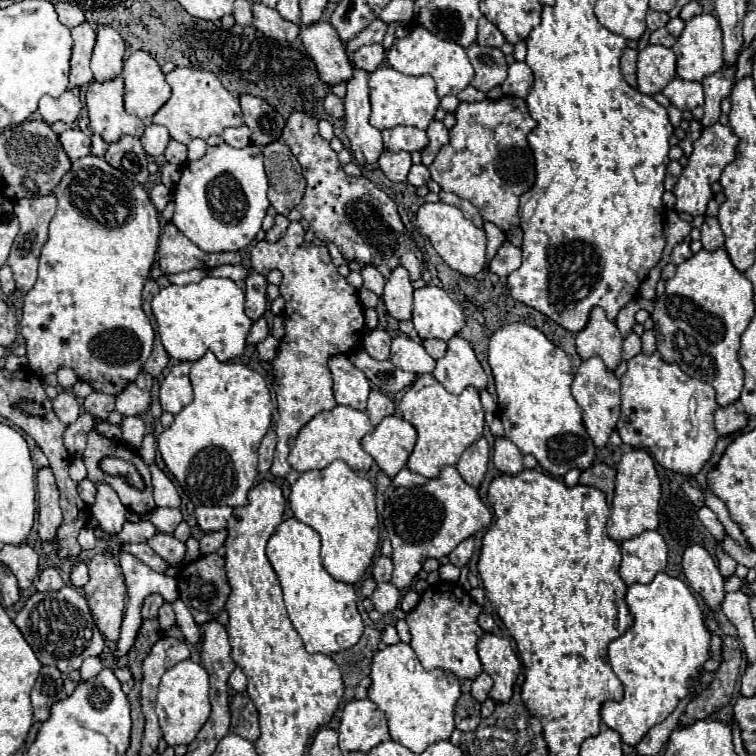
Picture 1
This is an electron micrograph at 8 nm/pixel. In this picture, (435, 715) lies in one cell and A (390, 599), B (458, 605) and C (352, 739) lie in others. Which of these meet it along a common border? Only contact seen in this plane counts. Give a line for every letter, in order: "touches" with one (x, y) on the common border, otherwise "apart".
A: apart
B: touches (435, 668)
C: touches (384, 714)

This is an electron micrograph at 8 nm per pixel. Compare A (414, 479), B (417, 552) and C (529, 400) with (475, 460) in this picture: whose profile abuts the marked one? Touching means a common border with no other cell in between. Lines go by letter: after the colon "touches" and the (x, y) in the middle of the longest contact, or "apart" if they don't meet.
A: apart
B: touches (462, 478)
C: apart

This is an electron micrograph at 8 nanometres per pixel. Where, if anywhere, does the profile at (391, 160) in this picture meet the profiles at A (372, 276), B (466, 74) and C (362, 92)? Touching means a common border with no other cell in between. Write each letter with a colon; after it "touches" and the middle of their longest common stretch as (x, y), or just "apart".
A: apart
B: apart
C: touches (378, 158)

